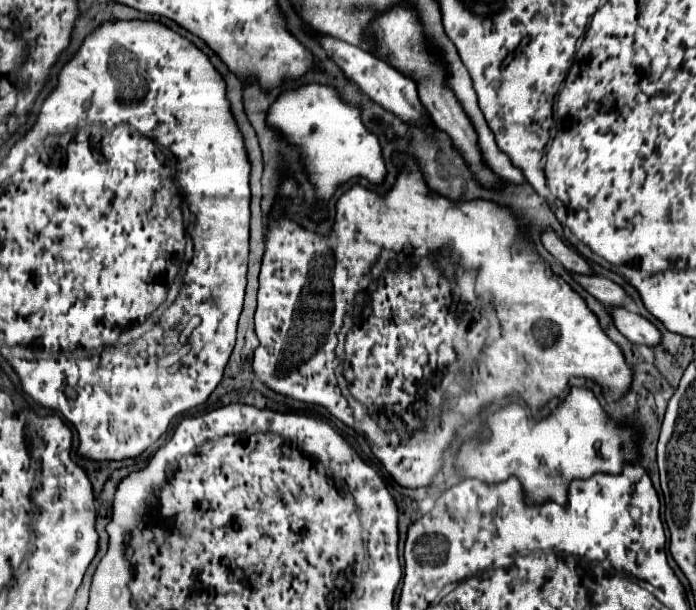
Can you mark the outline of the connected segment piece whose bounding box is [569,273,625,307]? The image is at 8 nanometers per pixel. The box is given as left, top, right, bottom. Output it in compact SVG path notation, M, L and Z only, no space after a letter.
M569 273L573 277L575 283L579 283L587 293L591 293L601 305L607 305L607 307L619 307L621 301L625 299L625 291L605 279L605 277L597 277L597 275L579 275L579 273Z

